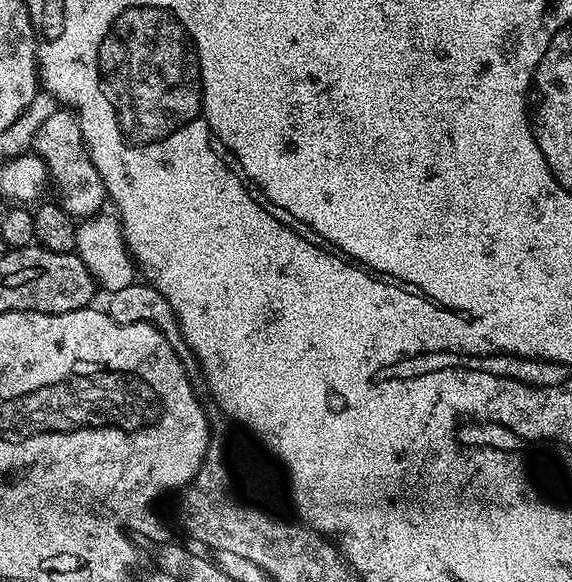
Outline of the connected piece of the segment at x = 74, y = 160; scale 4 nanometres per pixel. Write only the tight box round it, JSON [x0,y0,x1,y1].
[32,111,108,218]

